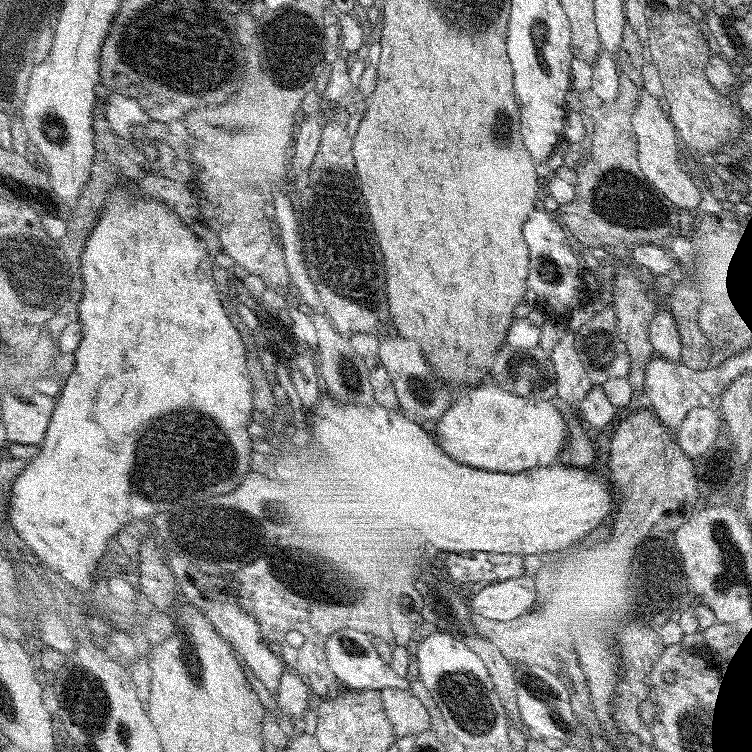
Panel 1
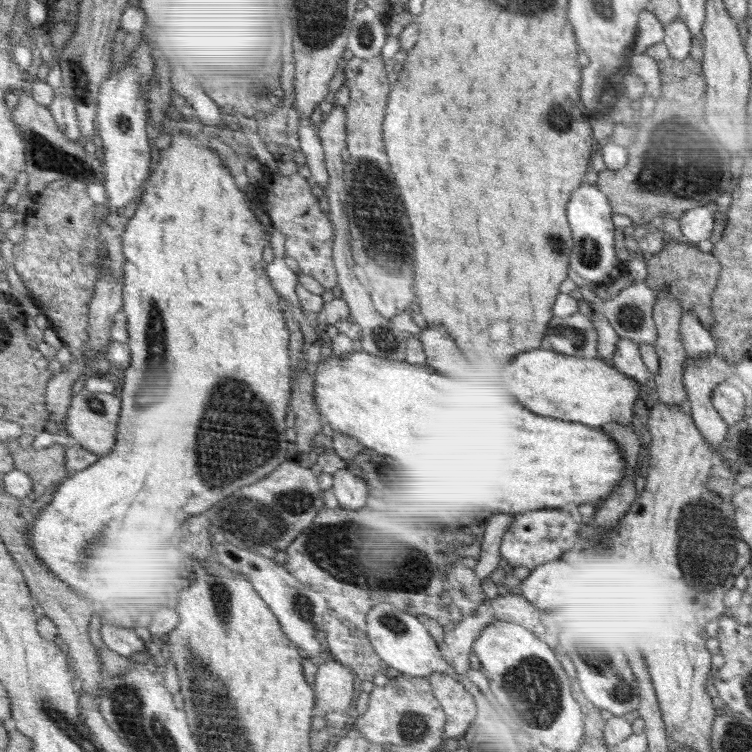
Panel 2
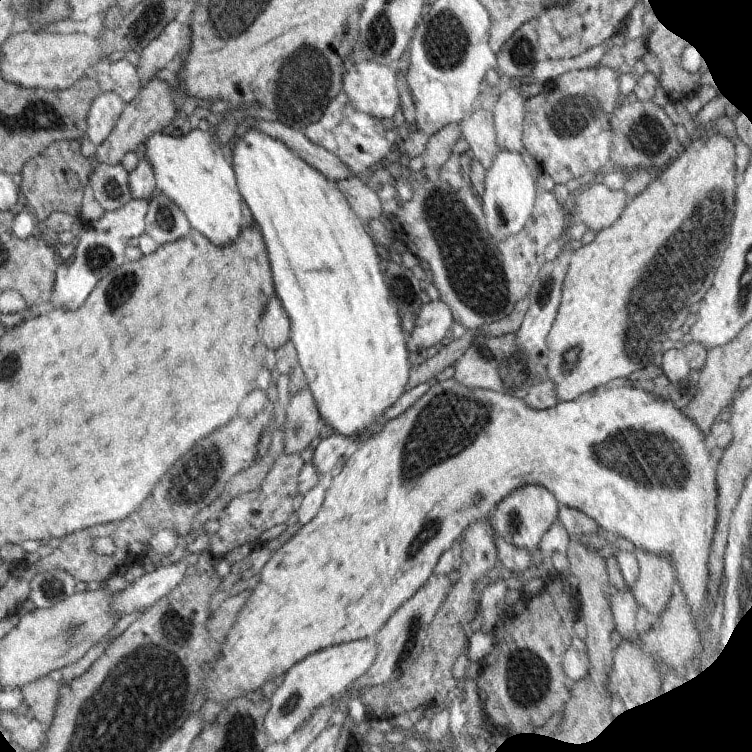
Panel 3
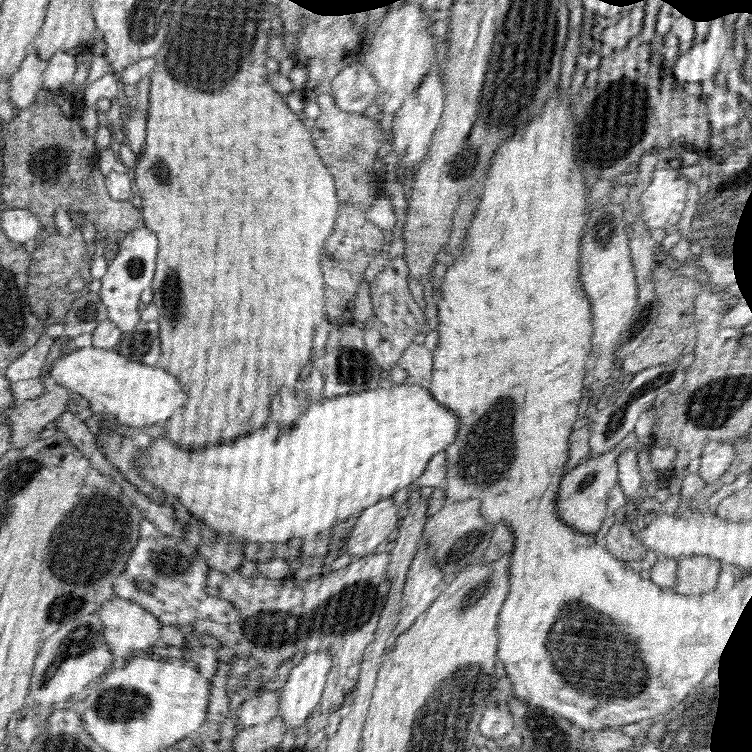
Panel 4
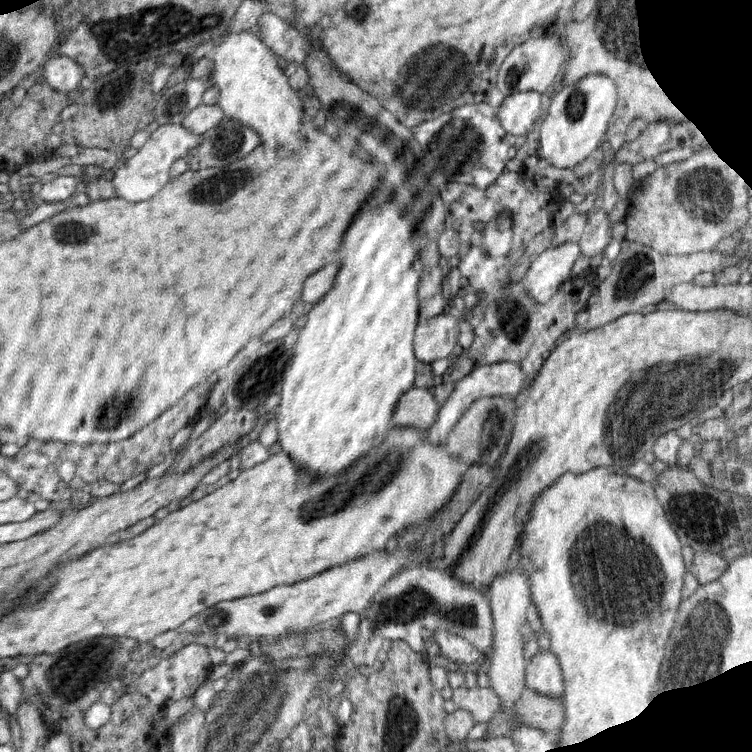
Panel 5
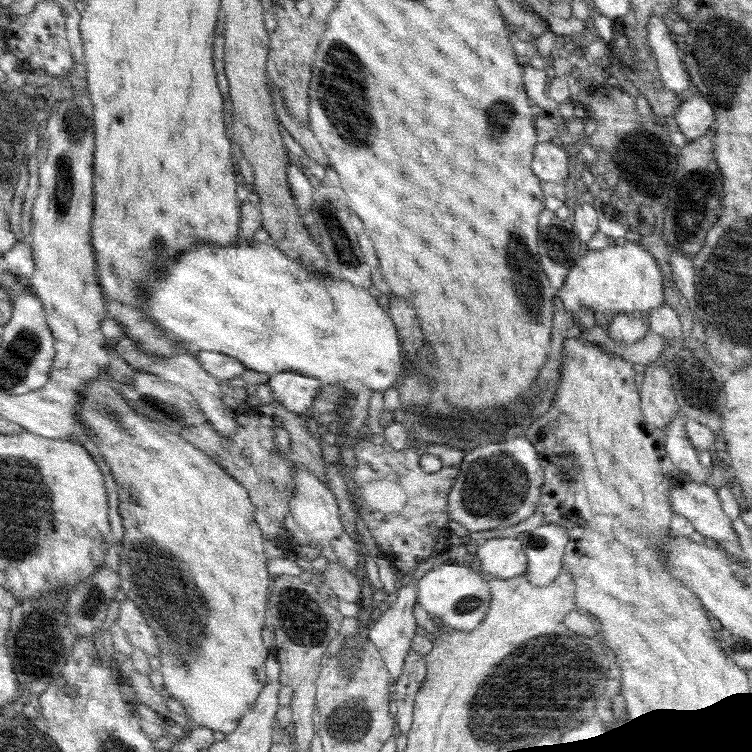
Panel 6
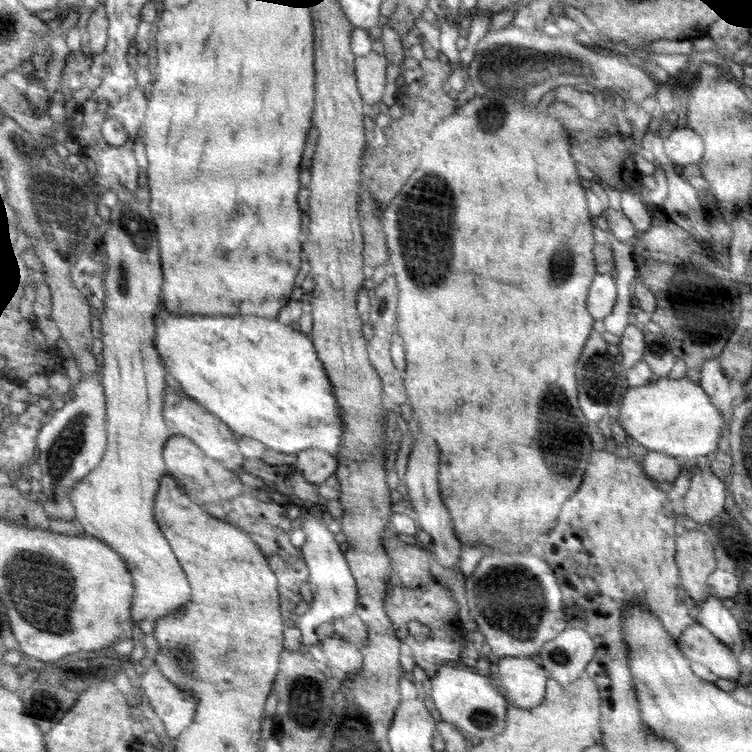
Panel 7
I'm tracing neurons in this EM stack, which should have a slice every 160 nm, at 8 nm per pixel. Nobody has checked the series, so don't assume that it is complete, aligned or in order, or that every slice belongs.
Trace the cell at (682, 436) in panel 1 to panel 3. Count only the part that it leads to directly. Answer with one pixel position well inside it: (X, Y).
(127, 84)

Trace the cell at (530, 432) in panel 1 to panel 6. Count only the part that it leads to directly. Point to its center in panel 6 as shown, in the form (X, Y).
(624, 277)

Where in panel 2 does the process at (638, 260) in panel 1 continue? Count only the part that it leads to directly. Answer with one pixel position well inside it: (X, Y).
(697, 225)

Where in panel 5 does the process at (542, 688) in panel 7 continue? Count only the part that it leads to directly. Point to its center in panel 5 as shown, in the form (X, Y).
(518, 111)

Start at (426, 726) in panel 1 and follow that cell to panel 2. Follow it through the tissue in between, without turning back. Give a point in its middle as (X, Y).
(460, 705)

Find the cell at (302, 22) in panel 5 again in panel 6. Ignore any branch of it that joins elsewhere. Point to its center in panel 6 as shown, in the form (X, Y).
(659, 401)

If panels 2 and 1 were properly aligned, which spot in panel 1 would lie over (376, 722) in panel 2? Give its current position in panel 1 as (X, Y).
(323, 733)

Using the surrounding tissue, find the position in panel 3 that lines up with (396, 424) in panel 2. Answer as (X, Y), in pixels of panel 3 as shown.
(354, 313)

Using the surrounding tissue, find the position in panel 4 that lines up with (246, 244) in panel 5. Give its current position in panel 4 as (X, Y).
(232, 337)

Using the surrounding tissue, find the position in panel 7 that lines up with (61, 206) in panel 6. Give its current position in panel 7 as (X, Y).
(125, 273)

